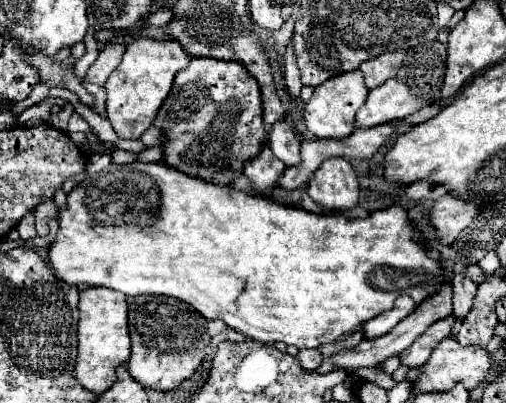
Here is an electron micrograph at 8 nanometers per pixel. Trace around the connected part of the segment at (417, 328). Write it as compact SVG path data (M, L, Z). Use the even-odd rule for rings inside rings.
M444 283L434 295L430 295L430 299L426 299L426 303L420 303L406 319L402 319L402 323L398 323L398 327L394 327L394 331L378 337L378 339L364 339L358 347L336 353L330 357L330 361L338 367L338 369L356 369L356 367L376 367L378 363L382 363L384 359L388 359L394 353L402 353L404 349L408 349L412 345L412 341L422 335L432 323L444 319L452 315L452 285Z

